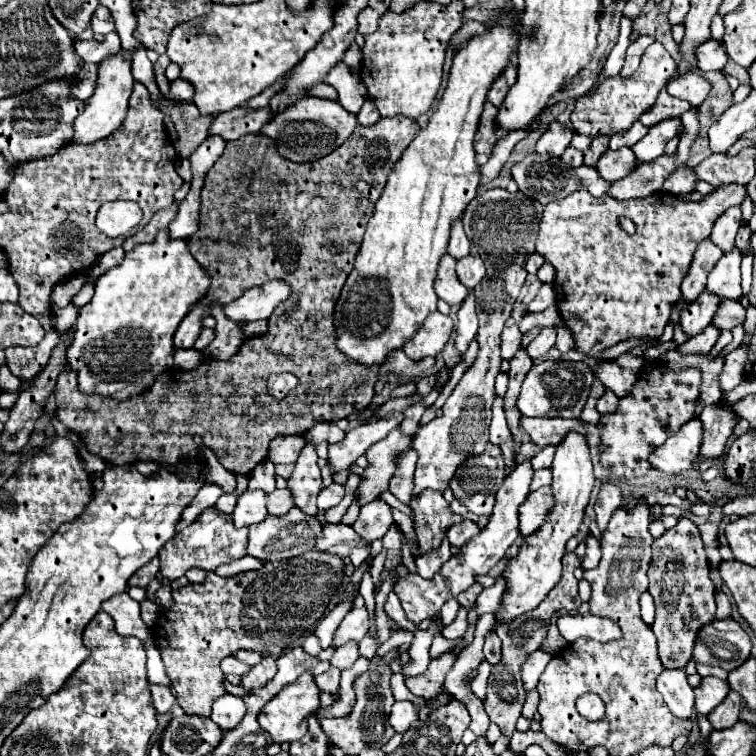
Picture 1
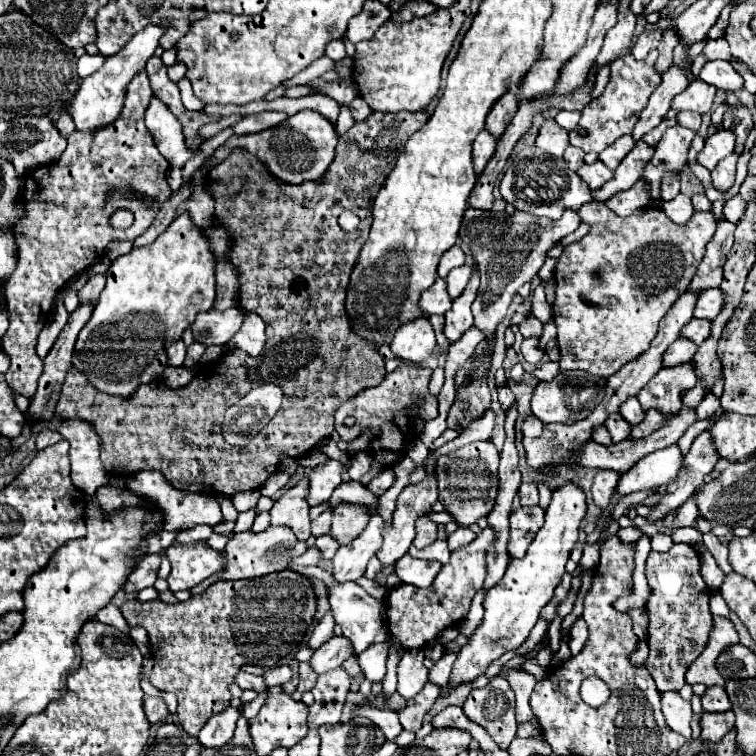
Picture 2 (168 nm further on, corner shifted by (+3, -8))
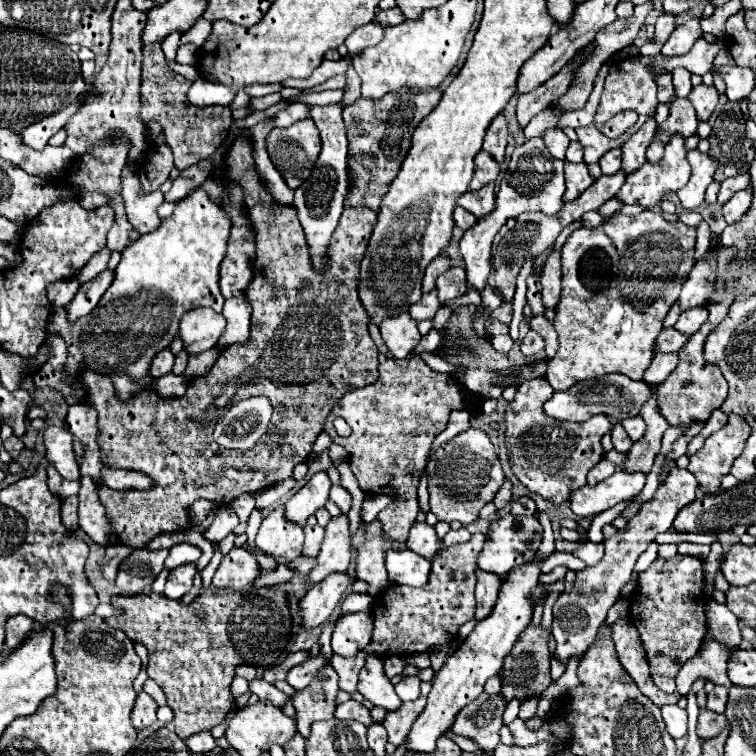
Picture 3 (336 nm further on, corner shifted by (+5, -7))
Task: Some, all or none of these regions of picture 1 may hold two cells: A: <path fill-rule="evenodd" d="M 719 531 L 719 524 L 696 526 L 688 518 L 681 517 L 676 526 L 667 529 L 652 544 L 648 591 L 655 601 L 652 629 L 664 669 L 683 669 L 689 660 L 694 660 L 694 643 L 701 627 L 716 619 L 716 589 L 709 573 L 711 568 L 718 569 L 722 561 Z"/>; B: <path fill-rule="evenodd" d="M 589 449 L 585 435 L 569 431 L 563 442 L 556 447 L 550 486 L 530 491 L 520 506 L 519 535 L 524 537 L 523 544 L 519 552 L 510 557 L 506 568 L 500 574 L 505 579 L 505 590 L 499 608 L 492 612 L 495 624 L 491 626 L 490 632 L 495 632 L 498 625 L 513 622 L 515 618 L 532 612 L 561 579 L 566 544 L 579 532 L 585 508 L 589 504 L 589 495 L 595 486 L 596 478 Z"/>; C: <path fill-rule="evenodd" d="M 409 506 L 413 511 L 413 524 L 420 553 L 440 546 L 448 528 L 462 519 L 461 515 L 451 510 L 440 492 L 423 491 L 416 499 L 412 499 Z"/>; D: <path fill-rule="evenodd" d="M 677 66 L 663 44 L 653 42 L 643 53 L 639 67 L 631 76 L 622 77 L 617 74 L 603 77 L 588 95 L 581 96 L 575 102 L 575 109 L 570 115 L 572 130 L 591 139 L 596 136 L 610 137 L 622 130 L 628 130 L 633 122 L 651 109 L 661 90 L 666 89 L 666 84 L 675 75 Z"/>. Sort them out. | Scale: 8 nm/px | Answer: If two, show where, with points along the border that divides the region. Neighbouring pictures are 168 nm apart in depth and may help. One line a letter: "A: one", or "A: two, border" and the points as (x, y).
A: two, border (698, 526), (698, 532), (710, 568)
B: two, border (550, 486), (553, 499), (552, 508), (544, 518), (544, 522), (524, 537)
C: one
D: one

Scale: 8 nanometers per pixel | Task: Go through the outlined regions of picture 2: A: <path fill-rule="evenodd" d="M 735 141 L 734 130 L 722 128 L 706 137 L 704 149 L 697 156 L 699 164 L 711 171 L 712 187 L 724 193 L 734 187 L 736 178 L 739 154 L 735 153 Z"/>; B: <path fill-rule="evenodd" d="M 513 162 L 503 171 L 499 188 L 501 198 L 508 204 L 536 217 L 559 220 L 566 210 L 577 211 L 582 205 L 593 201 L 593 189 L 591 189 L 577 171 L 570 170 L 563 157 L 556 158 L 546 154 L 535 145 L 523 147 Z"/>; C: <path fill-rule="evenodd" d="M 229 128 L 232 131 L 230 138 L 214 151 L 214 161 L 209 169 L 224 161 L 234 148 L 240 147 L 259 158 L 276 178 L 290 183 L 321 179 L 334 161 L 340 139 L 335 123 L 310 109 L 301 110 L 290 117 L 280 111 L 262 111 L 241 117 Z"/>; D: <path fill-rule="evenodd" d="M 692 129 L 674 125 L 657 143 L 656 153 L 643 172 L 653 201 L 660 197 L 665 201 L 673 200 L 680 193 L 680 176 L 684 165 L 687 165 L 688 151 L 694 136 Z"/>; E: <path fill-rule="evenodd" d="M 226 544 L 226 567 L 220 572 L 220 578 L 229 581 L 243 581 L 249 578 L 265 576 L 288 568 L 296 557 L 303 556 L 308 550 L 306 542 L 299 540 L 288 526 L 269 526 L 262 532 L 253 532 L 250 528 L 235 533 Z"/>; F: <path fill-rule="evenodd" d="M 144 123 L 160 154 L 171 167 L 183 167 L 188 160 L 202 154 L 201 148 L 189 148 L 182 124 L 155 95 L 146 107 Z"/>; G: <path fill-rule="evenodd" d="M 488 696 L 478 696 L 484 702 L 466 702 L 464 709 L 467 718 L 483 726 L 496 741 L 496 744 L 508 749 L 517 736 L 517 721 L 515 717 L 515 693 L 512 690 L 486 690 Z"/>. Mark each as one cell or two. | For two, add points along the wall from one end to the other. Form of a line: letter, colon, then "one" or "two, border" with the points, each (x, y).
A: two, border (734, 152), (732, 151), (727, 154), (710, 170)
B: one
C: two, border (289, 117), (256, 133), (239, 135), (232, 133)
D: two, border (678, 173), (667, 170), (661, 176), (661, 196)
E: one
F: one
G: one

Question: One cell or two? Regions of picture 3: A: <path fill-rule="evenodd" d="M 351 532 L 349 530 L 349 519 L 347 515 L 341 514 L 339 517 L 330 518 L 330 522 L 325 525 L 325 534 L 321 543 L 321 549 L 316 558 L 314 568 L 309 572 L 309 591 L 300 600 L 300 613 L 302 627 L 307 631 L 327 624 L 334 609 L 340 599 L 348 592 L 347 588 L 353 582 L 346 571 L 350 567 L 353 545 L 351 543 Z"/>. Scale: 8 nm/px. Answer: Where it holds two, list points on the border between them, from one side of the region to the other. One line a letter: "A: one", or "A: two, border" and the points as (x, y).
A: two, border (345, 572), (332, 572), (324, 580), (309, 588)

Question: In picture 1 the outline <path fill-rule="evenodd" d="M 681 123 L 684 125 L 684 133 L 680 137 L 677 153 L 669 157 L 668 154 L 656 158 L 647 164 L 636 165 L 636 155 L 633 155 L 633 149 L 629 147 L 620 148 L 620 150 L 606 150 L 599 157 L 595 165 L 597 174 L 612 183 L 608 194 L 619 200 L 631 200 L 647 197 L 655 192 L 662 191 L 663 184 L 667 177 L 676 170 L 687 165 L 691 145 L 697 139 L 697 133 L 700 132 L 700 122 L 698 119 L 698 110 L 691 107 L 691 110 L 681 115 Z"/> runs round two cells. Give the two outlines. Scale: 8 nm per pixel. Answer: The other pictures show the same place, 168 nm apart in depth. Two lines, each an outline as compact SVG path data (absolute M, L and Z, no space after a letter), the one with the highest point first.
M691 107L691 110L681 115L680 120L684 125L684 133L680 137L677 153L671 157L666 154L647 164L636 165L632 173L612 183L608 194L619 200L631 200L662 191L667 177L677 168L687 165L691 145L700 132L697 109Z
M629 147L616 151L608 149L597 160L595 169L601 178L614 183L636 169L636 155L633 155L633 149Z

